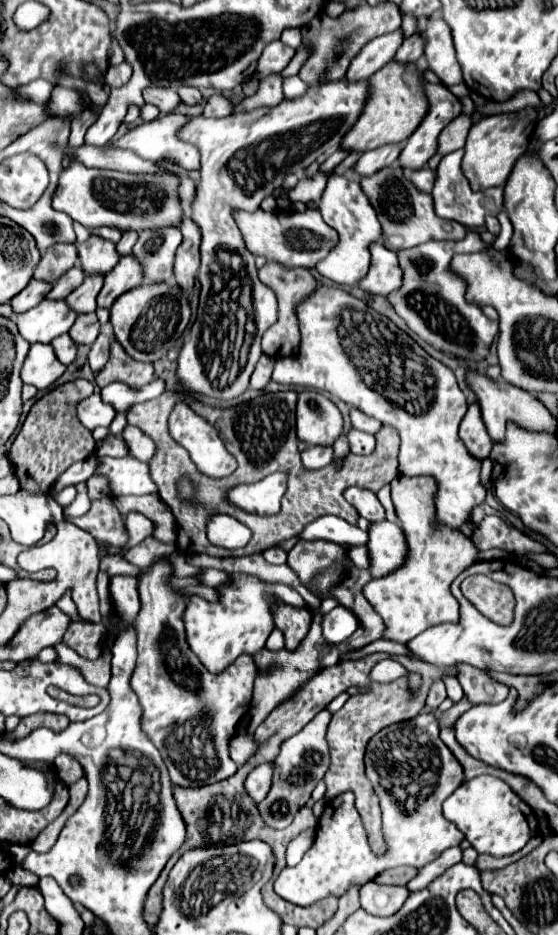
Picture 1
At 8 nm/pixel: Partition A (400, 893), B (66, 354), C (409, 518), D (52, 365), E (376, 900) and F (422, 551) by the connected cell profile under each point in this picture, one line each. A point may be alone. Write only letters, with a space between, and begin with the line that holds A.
A E
B
C F
D

